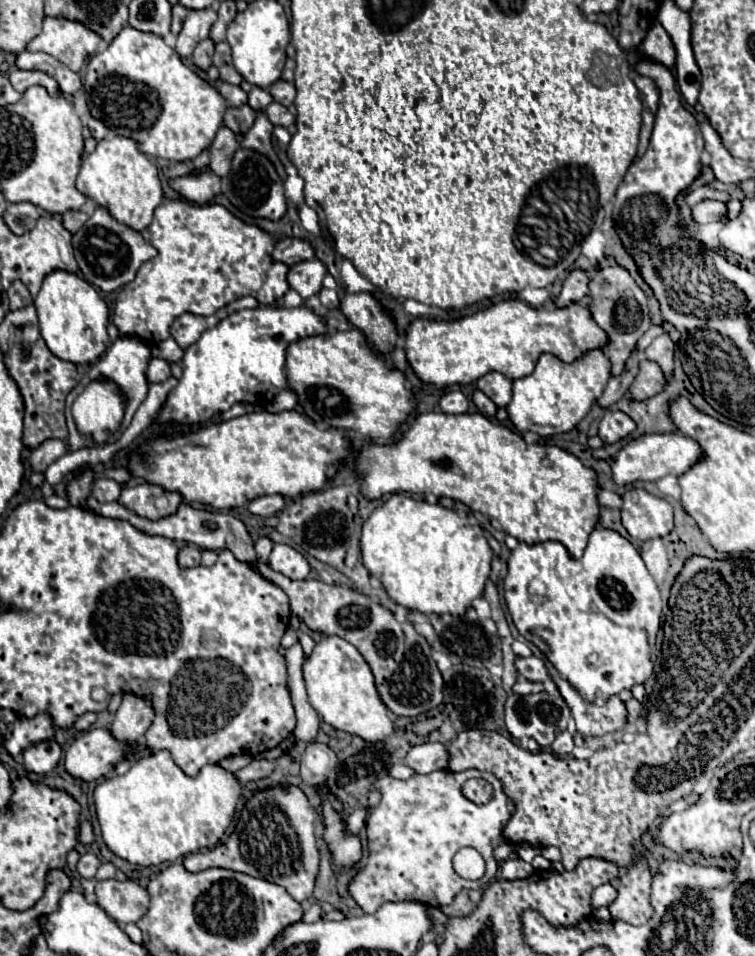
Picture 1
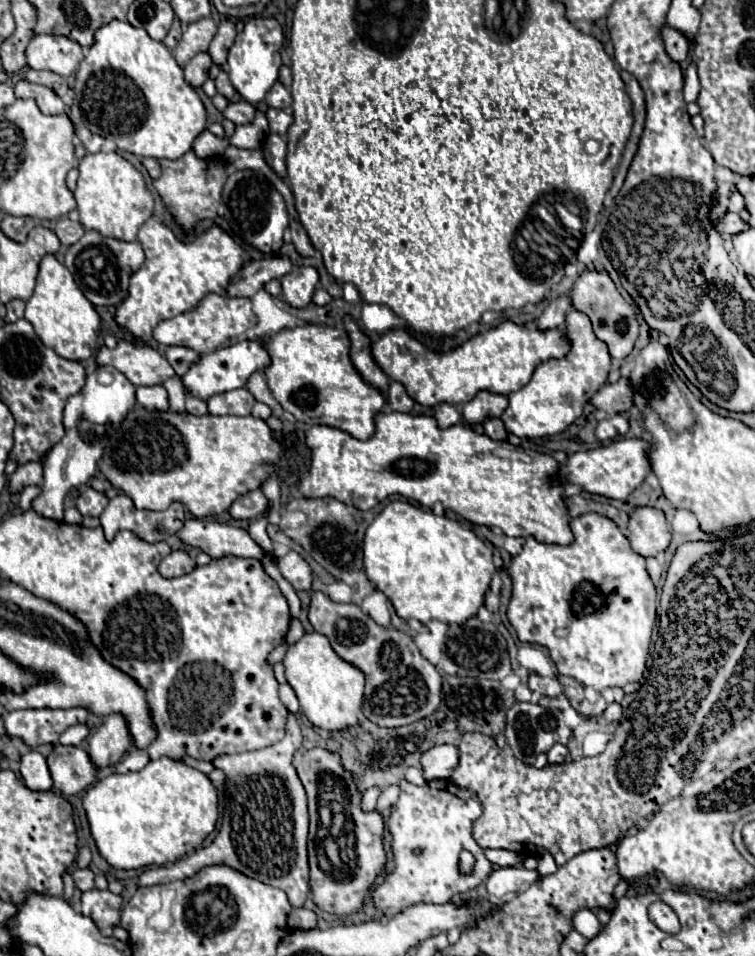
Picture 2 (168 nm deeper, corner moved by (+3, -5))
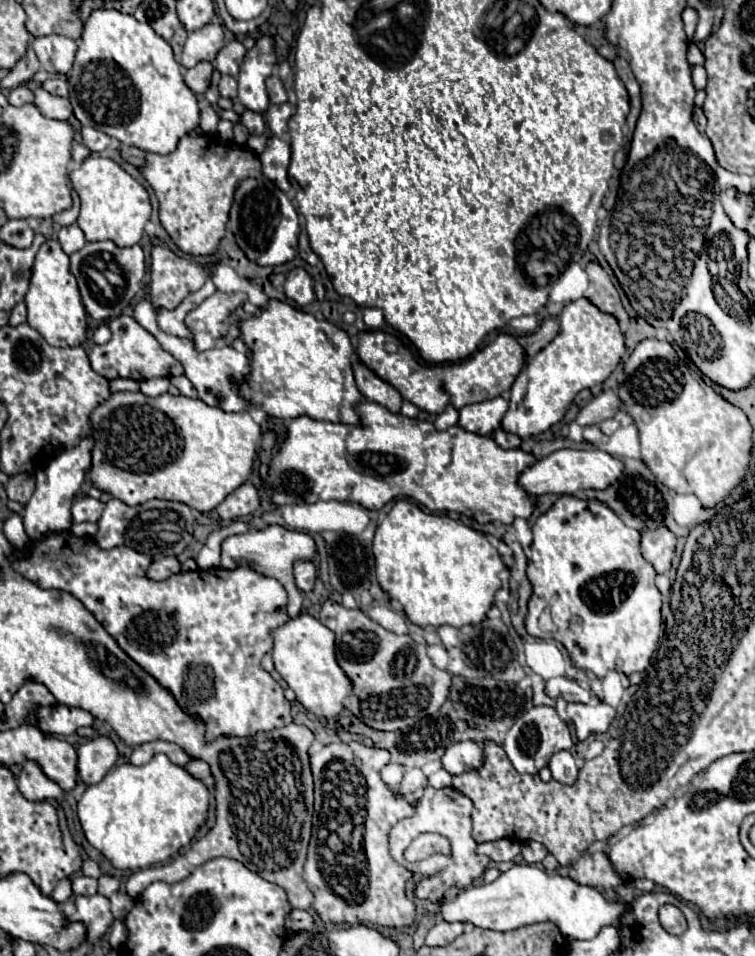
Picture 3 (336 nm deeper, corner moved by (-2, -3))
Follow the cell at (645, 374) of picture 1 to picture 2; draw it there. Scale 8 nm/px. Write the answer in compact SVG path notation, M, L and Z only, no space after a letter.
M621 377L617 383L607 383L605 387L601 387L591 403L597 409L603 409L607 413L625 413L633 407L633 399L631 399L631 383L629 377Z

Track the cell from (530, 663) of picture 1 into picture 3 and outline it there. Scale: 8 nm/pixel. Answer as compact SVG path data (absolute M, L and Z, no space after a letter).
M554 677L546 683L546 693L554 699L562 697L568 703L592 703L594 697L588 689L580 687L576 681L568 677Z

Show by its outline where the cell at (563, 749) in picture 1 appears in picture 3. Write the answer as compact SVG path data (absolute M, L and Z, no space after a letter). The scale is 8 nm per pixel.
M570 751L554 753L550 759L550 771L552 771L552 777L564 785L572 785L578 779L578 767Z

